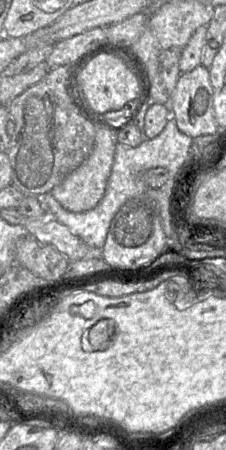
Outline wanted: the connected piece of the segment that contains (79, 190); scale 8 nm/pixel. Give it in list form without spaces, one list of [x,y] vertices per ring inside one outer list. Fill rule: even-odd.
[[[96,126],[93,149],[87,158],[65,179],[51,189],[54,198],[68,211],[84,212],[94,208],[103,197],[114,162],[117,133],[105,126]]]

